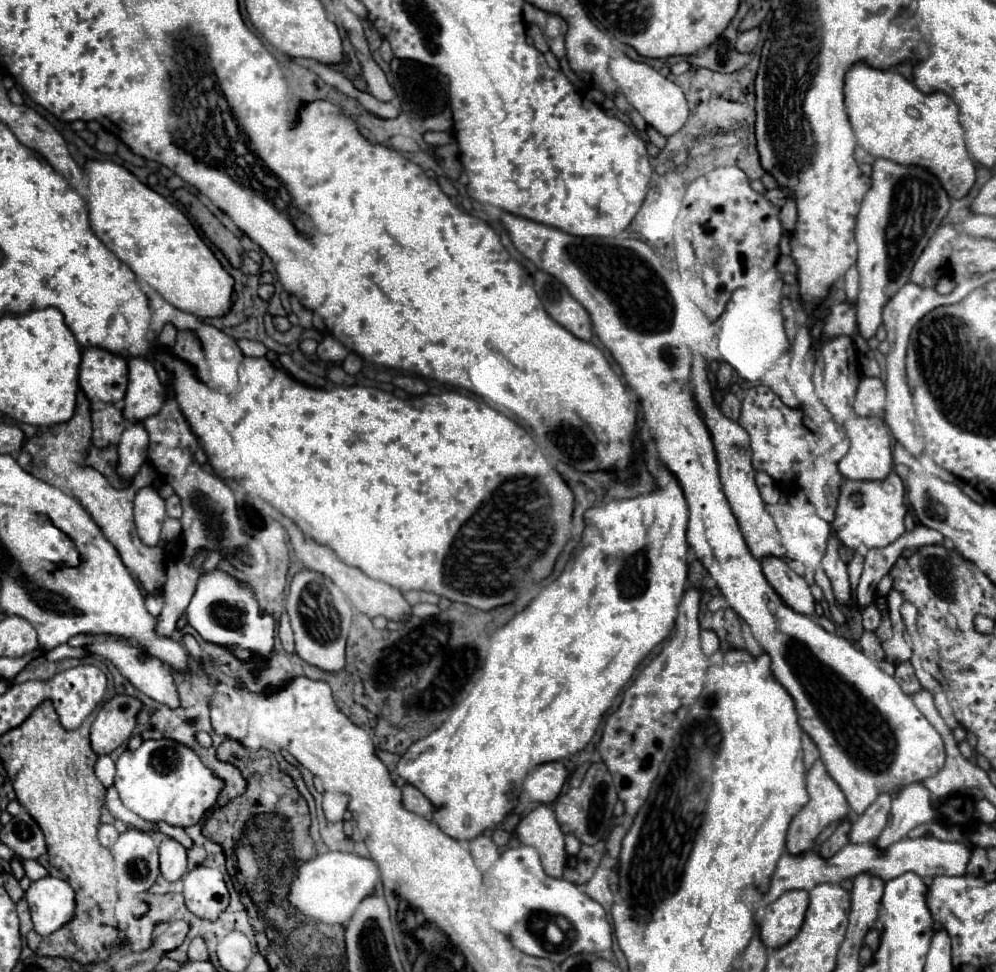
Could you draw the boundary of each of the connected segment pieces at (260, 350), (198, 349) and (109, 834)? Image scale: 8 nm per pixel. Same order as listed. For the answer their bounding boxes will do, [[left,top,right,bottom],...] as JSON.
[[237,339,268,357],[173,329,209,383],[99,825,119,847]]

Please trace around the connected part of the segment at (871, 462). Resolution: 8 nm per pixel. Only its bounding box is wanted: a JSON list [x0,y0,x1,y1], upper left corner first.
[839,417,893,481]

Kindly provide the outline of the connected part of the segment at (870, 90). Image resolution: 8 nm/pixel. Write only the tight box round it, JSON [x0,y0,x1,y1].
[845,63,975,199]

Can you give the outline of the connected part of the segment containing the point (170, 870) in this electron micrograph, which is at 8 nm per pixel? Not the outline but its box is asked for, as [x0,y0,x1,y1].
[159,839,187,881]

